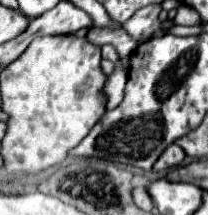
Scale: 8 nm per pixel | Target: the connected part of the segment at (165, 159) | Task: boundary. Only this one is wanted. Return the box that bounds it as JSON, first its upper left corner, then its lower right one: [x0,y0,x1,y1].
[153,144,185,172]

